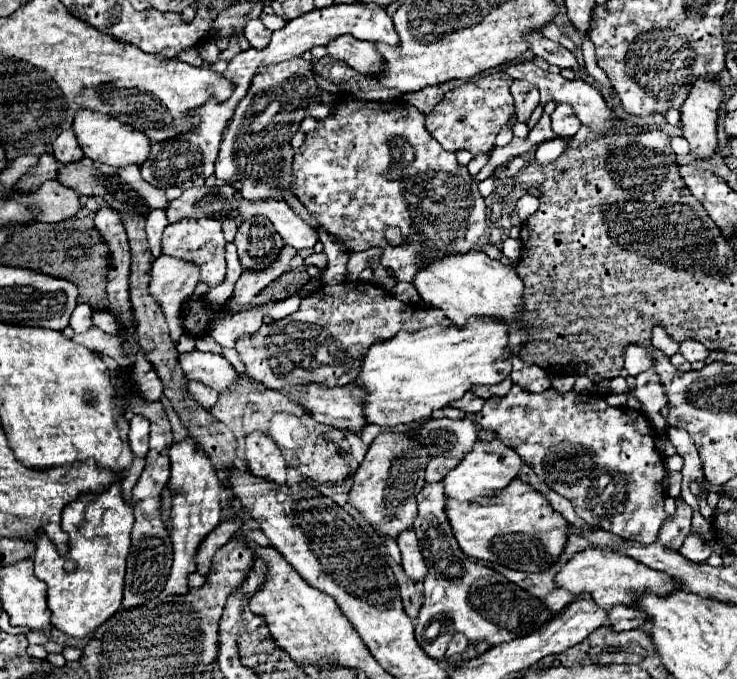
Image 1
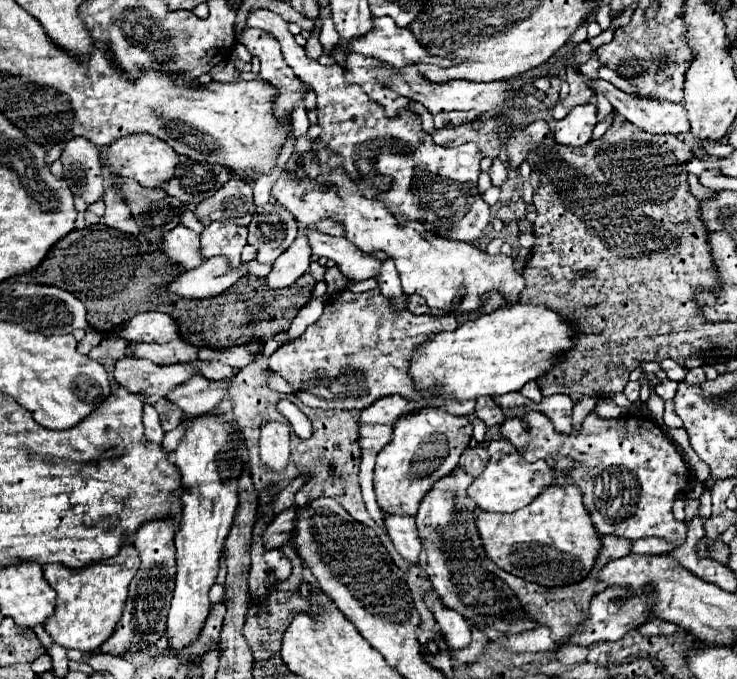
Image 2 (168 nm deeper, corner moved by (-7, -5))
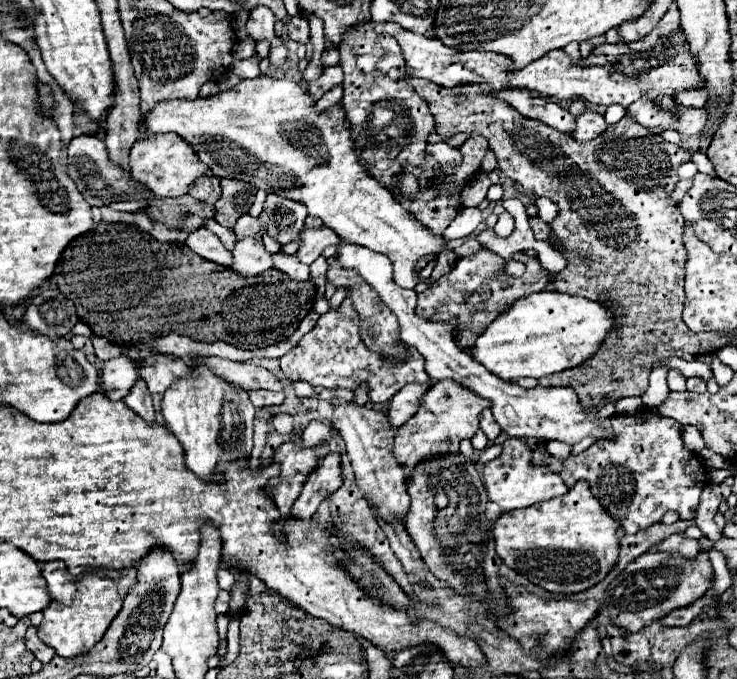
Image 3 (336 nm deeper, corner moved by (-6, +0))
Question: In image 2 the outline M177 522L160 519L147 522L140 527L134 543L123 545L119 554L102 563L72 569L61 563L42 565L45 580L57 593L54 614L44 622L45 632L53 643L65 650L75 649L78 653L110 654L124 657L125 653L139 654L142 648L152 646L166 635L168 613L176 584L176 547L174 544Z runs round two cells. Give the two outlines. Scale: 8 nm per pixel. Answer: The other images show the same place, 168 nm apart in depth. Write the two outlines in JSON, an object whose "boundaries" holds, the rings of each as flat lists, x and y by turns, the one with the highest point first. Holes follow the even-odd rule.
{"boundaries":[[[160,519,147,522,140,527,134,537,135,549,140,556,139,571,128,586,128,596,124,603,119,623,111,637,107,638,94,654,110,654,124,657,125,653,139,654,142,648,152,646,166,635,168,613,176,584,176,547,174,544,177,522,174,519]],[[132,543,123,545,119,554,111,559,79,569,67,568,61,563,42,565,45,580,57,593,54,614,43,624,53,643,63,646,65,650,94,653,111,637,116,623,119,623,128,596,128,586,139,571,139,566,140,556]]]}

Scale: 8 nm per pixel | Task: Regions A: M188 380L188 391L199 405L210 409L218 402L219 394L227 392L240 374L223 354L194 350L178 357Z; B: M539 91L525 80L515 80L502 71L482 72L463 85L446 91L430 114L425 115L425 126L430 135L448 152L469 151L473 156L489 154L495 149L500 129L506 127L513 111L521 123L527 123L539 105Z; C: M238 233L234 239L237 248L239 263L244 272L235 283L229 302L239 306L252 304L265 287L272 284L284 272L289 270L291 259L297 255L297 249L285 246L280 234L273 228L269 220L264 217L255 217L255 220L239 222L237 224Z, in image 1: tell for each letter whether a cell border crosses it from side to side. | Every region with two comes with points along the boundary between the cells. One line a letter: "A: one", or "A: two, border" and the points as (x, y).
A: two, border (189, 380), (201, 380), (218, 394)
B: two, border (515, 80), (509, 87), (515, 110)
C: two, border (285, 246), (279, 252), (277, 258), (261, 271), (244, 270)

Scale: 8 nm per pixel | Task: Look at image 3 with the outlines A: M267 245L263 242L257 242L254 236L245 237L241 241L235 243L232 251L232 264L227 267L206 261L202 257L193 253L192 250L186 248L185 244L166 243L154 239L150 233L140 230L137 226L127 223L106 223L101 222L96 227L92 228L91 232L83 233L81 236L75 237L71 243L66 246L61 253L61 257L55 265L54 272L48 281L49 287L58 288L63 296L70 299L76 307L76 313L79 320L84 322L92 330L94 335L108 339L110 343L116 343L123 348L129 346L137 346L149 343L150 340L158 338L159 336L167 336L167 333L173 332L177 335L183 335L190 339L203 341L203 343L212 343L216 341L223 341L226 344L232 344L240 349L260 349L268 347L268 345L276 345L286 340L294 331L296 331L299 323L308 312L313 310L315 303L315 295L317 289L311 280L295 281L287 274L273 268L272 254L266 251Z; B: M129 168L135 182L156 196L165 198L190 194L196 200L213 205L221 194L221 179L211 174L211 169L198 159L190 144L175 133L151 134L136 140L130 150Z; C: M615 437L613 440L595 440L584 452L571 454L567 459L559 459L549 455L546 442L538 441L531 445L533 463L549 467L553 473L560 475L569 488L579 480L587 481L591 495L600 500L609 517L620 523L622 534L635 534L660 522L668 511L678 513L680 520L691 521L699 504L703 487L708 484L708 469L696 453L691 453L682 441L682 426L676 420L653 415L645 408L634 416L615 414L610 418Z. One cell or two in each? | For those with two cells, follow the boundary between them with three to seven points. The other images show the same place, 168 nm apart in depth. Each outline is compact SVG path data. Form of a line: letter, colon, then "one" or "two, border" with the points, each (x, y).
A: two, border (227, 268), (245, 275), (257, 274), (272, 268)
B: two, border (211, 174), (199, 176), (188, 187), (189, 193)
C: one

